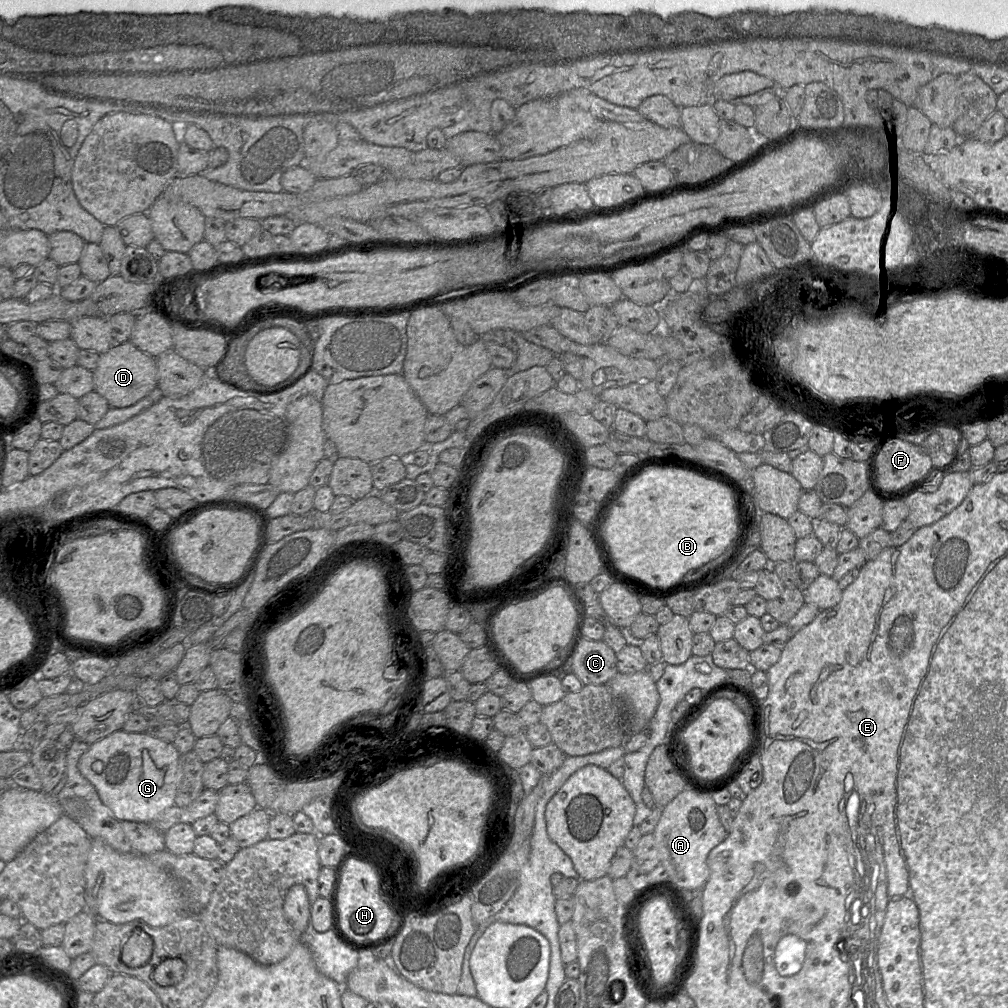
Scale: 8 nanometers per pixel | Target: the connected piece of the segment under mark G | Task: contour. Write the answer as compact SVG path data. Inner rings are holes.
M117 730L91 744L80 757L78 769L96 788L102 803L118 821L153 822L162 812L175 805L175 797L182 781L180 753L173 743L153 737L146 732Z

